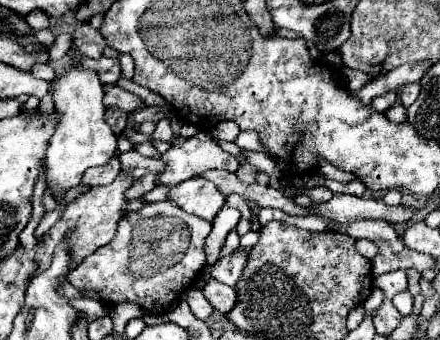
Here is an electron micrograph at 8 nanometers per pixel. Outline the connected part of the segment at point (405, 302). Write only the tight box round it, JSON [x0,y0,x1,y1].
[393,292,413,316]

